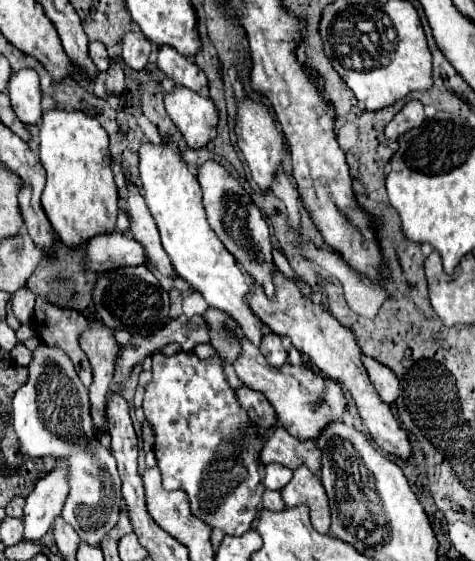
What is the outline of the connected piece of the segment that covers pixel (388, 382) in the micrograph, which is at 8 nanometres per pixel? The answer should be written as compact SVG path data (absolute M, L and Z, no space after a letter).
M362 356L362 364L370 376L370 382L374 384L376 392L380 394L380 398L386 404L392 404L398 398L398 378L394 376L394 372L390 368L386 368L384 364L380 364L374 358Z

